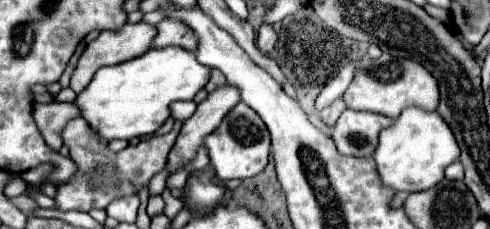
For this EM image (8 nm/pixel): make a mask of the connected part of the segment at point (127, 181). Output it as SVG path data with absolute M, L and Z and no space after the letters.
M71 119L61 131L61 137L63 137L63 145L71 149L71 159L79 165L79 171L75 181L57 187L57 197L55 197L57 209L61 211L89 211L93 207L105 209L113 199L137 193L141 185L147 185L149 179L167 165L167 155L179 135L179 129L181 123L177 121L167 135L141 141L137 147L125 147L119 153L111 153L107 143L97 139L85 121Z

